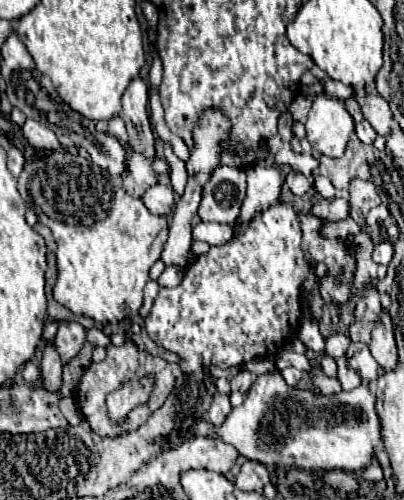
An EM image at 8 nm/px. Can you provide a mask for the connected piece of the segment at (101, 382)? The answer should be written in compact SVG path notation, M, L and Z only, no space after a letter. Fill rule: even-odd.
M126 342L124 346L116 348L116 346L108 346L106 348L106 358L102 362L92 362L88 366L88 370L84 372L84 376L80 378L80 384L78 384L78 406L80 406L80 412L84 416L84 420L90 424L90 428L98 434L98 436L116 436L120 432L130 432L130 430L136 430L140 424L144 424L148 420L148 416L164 404L166 396L170 394L176 378L178 378L178 370L176 370L178 364L172 364L172 362L166 362L164 358L156 356L156 354L150 354L146 350L140 350L134 342ZM142 374L154 374L156 376L156 384L154 384L154 392L152 392L152 398L146 406L140 406L136 410L132 410L128 414L128 418L124 420L122 426L114 426L108 422L108 416L106 416L106 394L116 390L124 380L130 380L130 378L138 378Z

